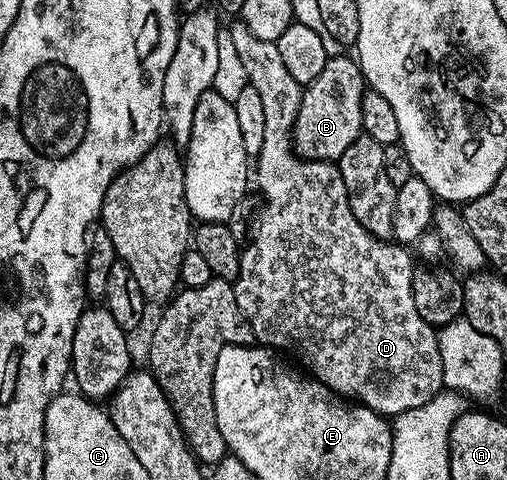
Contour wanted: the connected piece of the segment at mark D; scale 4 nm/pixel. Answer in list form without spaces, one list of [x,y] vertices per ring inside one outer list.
[[[241,21],[231,23],[234,24],[229,24],[228,30],[232,37],[232,45],[236,45],[240,65],[244,65],[249,90],[260,93],[260,102],[264,104],[264,145],[256,156],[259,187],[257,190],[264,200],[264,206],[257,216],[256,230],[253,232],[252,241],[247,242],[242,251],[240,273],[232,283],[238,308],[242,310],[244,317],[250,323],[250,328],[254,331],[255,340],[259,344],[271,349],[281,349],[283,352],[291,351],[299,359],[297,362],[309,374],[319,379],[324,386],[332,389],[338,395],[355,403],[362,403],[368,409],[375,411],[376,414],[387,417],[399,415],[408,409],[416,409],[443,390],[438,331],[431,327],[428,321],[424,321],[424,317],[420,317],[420,313],[416,313],[416,301],[412,301],[412,277],[416,270],[416,263],[410,260],[410,255],[406,252],[409,250],[405,246],[394,241],[375,239],[364,229],[364,225],[360,225],[360,221],[356,221],[356,217],[352,217],[352,209],[348,205],[348,189],[344,189],[344,177],[340,177],[338,168],[333,162],[321,159],[299,159],[294,154],[292,136],[294,134],[296,113],[300,109],[300,101],[302,100],[303,84],[296,82],[289,75],[288,69],[284,66],[284,60],[280,57],[280,49],[277,43],[260,41],[260,37],[252,37],[252,33],[248,33],[248,29]]]

